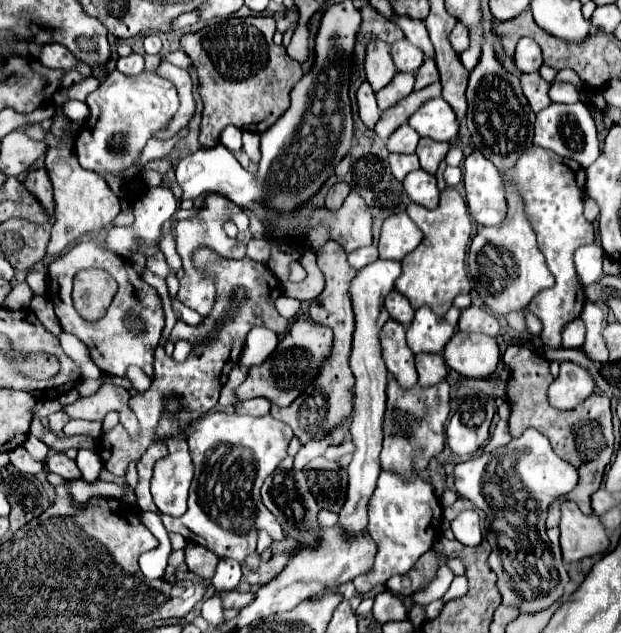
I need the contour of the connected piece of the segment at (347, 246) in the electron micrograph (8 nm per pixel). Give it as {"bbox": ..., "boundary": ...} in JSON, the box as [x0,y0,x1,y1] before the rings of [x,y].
{"bbox":[311,191,373,253],"boundary":[[[351,191],[345,199],[345,203],[341,205],[339,211],[331,213],[327,209],[321,209],[315,213],[311,227],[319,225],[319,223],[329,225],[331,229],[331,239],[341,243],[343,249],[347,253],[371,245],[373,235],[371,235],[371,213],[369,207],[363,203],[363,199]]]}

